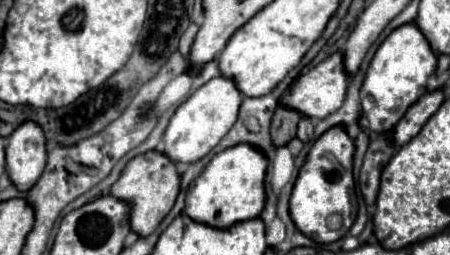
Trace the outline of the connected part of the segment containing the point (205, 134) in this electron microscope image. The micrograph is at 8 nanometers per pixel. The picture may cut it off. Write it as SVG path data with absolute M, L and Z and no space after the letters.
M216 77L202 85L196 93L190 95L188 101L184 101L176 113L172 115L166 131L164 131L164 149L162 153L172 163L196 163L204 155L208 155L220 139L230 131L238 117L238 109L242 103L242 93L238 93L234 81L226 77Z

